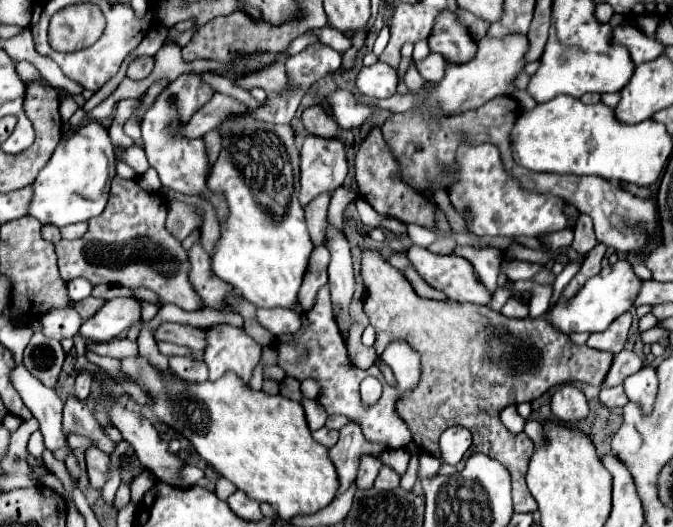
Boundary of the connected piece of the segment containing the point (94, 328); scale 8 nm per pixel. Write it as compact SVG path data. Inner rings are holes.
M117 297L81 325L79 335L89 341L111 341L131 325L141 321L141 301L133 297Z

